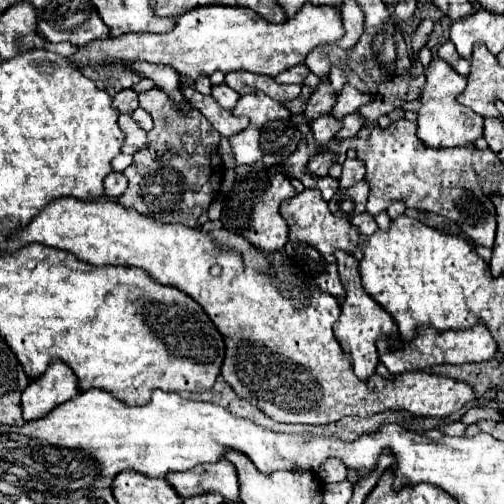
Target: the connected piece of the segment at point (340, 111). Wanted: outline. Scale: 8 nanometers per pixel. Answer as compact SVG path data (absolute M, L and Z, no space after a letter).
M349 84L343 86L341 94L337 96L337 102L331 110L331 116L337 116L337 120L343 120L347 114L355 114L359 106L371 102L371 96L365 92L359 92L357 88L351 88Z

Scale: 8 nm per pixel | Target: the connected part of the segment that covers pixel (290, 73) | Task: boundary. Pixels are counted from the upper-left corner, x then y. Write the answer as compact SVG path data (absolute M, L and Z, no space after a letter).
M299 64L299 66L293 66L285 72L281 72L279 76L275 76L275 80L279 84L301 84L307 74L309 74L309 68L305 64Z

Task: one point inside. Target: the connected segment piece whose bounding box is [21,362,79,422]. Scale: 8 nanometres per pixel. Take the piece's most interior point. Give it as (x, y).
(58, 384)

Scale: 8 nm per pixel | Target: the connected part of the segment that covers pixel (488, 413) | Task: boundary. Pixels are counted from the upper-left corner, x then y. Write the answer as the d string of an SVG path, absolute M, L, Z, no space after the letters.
M471 408L463 414L461 422L463 424L475 424L479 420L485 420L485 418L491 418L491 420L503 420L503 414L495 408Z

